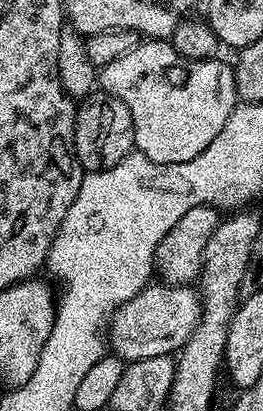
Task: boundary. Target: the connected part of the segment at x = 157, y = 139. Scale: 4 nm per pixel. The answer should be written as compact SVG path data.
M162 39L140 41L125 57L117 57L117 61L109 61L97 75L97 83L108 95L117 96L129 109L133 117L135 130L135 147L145 157L158 163L184 163L193 161L197 153L201 153L225 129L225 121L229 121L240 102L235 84L235 68L230 62L222 63L222 58L186 59L177 53L170 42Z

